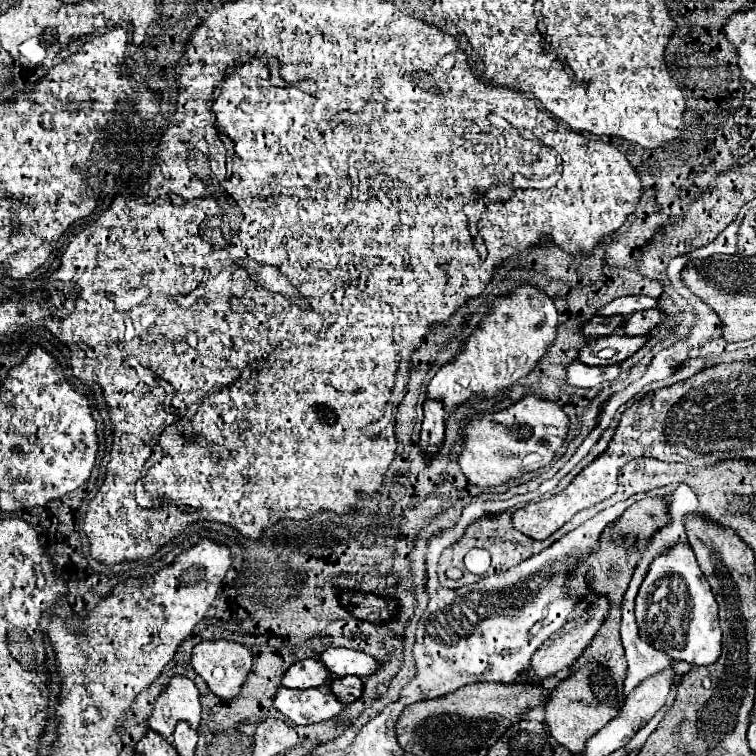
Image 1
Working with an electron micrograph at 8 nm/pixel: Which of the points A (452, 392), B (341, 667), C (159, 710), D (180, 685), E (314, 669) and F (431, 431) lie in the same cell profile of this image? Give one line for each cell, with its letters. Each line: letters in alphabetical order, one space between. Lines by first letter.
A
B
C D
E
F

